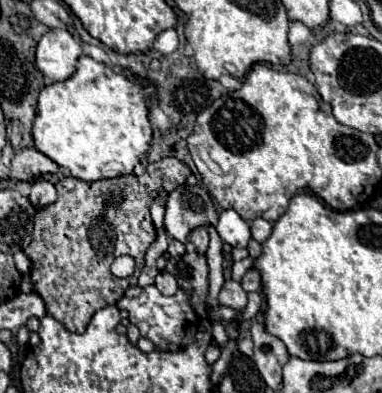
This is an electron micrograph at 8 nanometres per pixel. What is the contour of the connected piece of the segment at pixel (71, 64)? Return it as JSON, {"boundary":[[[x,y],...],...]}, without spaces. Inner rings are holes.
{"boundary":[[[49,29],[37,43],[35,63],[51,81],[63,81],[73,75],[79,55],[81,43],[67,29]]]}

